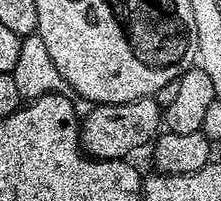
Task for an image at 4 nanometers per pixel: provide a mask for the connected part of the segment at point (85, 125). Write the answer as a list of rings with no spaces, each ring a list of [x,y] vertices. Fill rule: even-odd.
[[[156,98],[136,99],[130,103],[102,103],[94,106],[79,123],[79,146],[90,159],[125,161],[132,151],[148,148],[163,127],[163,108]]]

